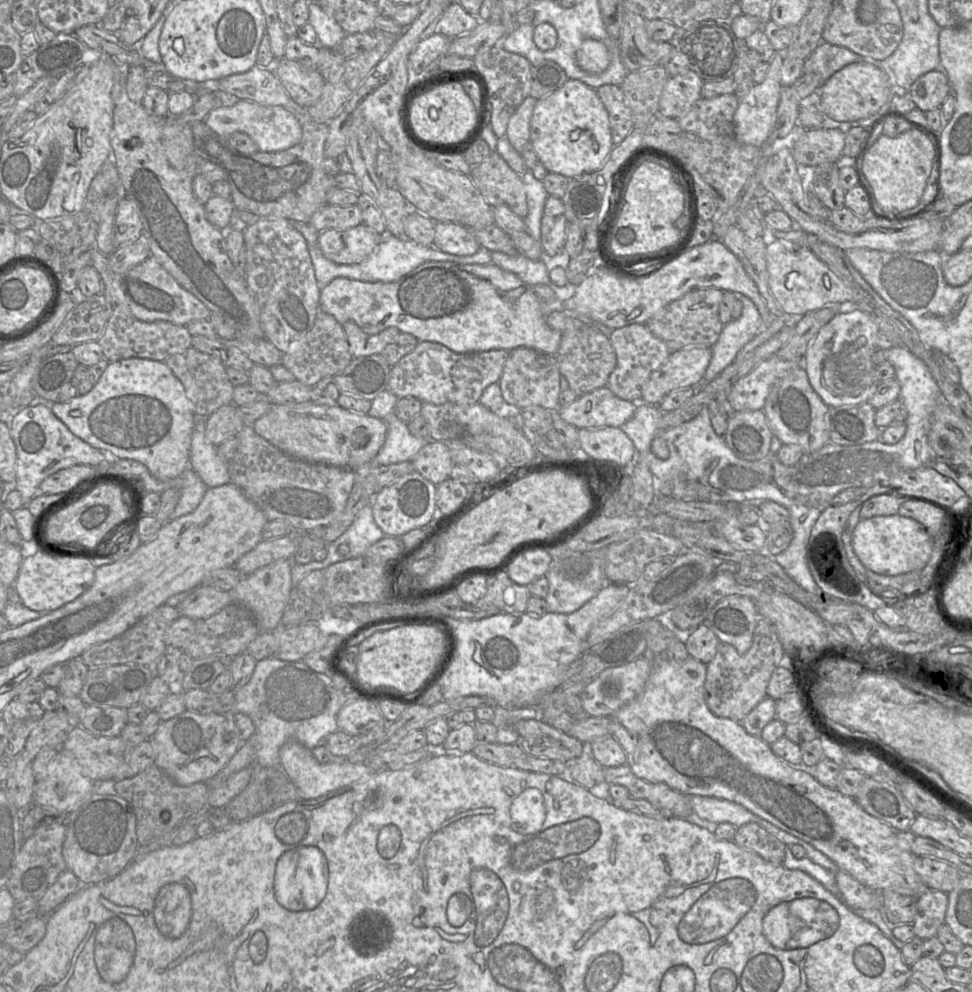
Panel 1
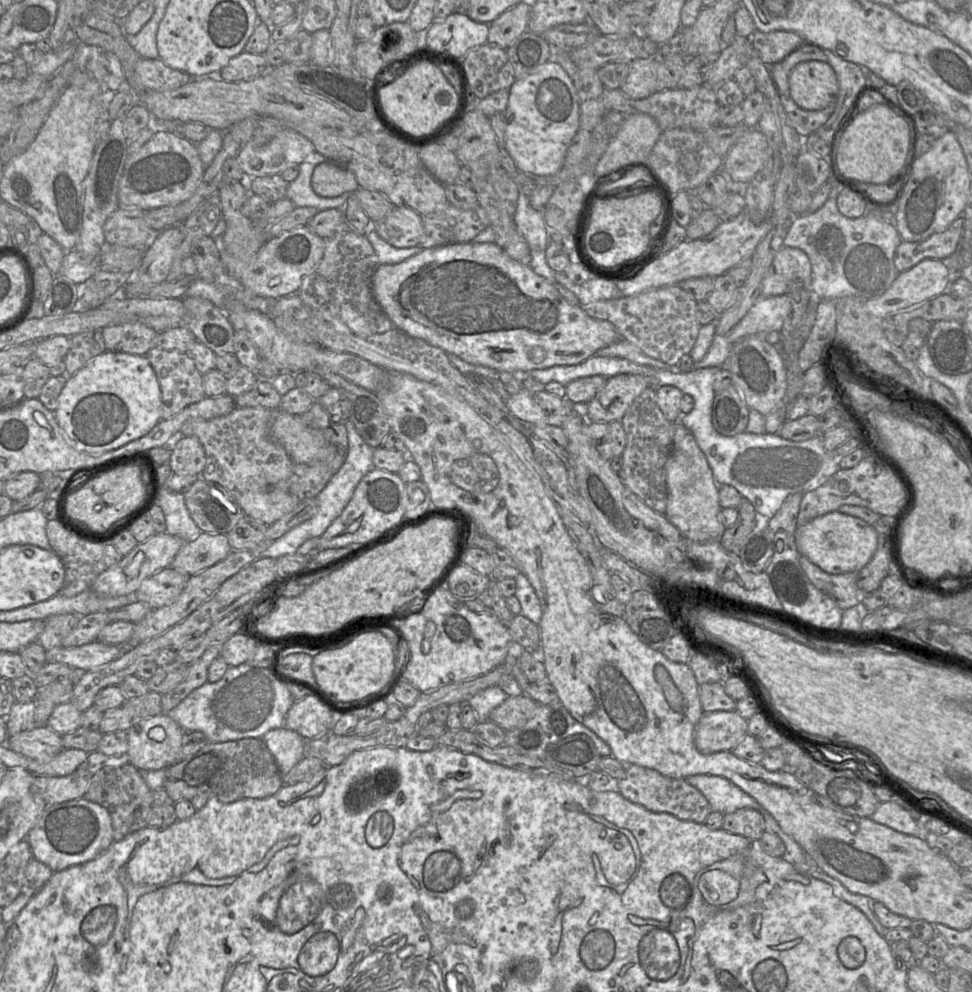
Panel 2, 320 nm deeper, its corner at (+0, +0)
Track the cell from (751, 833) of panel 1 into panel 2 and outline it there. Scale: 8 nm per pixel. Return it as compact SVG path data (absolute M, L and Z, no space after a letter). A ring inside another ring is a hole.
M741 808L724 814L722 829L754 840L759 840L766 832L762 814L752 808Z

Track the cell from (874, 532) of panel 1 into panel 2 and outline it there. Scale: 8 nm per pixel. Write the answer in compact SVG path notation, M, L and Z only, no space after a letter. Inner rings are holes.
M834 511L798 527L796 545L800 555L807 557L826 573L838 575L859 572L877 550L878 531L860 518Z

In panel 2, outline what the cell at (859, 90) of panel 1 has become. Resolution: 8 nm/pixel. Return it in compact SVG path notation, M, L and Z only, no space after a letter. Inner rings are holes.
M811 60L797 64L789 75L788 83L790 96L801 109L821 110L836 103L838 79L827 62Z

